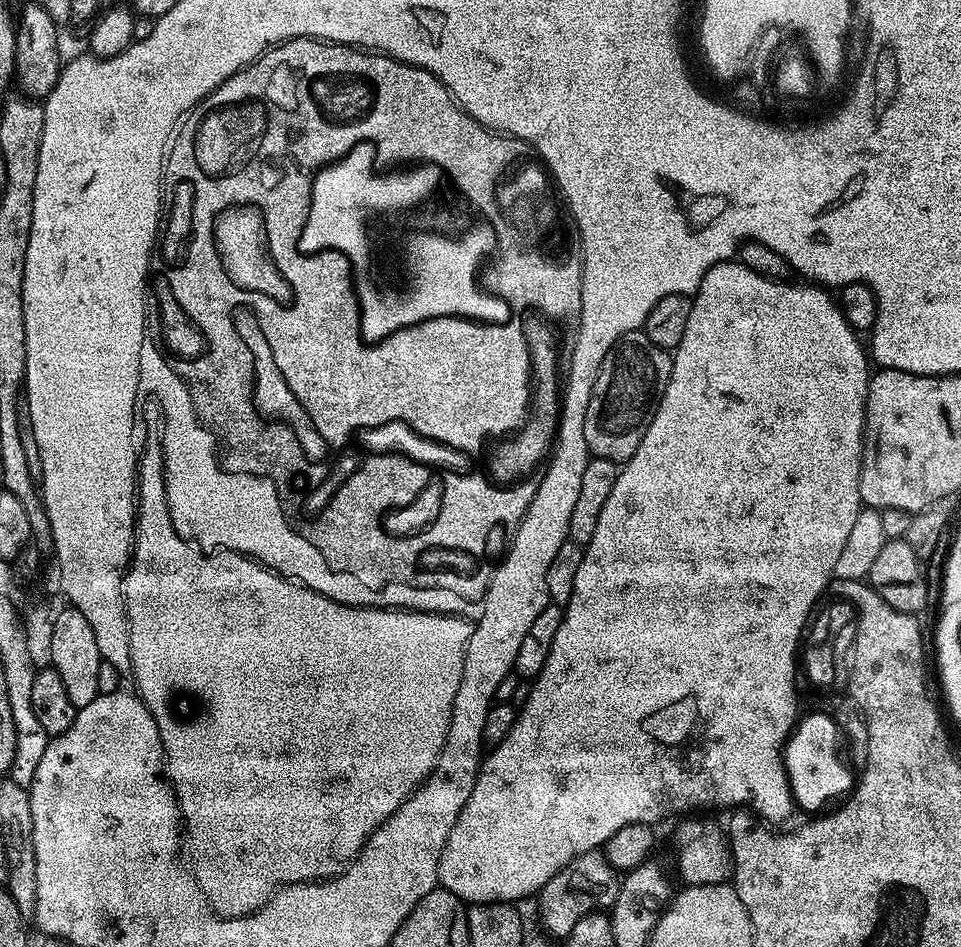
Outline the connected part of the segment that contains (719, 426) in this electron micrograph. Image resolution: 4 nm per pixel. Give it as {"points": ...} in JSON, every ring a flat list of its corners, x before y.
{"points":[[725,262,716,264,702,278,698,290,691,297,692,309,690,318,686,322,686,334,682,334,682,342,671,353,672,373,668,379,668,385,664,396,660,400,658,410,642,438,638,442,638,450,634,450,632,457,624,461,622,467,617,471,614,490,610,490,610,498,606,498,606,506,602,506,602,514,598,514,598,526,594,530,594,538,590,538,588,544,583,545,584,557,582,566,578,566,578,574,574,574,574,590,570,594,567,604,563,605,564,617,562,626,558,626,558,634,554,634,554,646,550,646,550,658,546,658,546,666,532,680,530,698,519,705,516,713,514,726,510,726,510,734,502,738,502,742,495,745,483,757,480,765,480,773,476,776,474,790,470,794,470,802,462,808,462,814,458,816,458,822,454,824,454,830,450,832,450,838,446,840,446,846,442,852,442,858,438,862,438,884,450,894,454,894,465,905,473,904,502,904,505,902,520,902,527,896,535,897,574,858,578,858,587,852,597,851,617,830,622,826,631,824,646,824,656,826,659,820,672,816,675,812,696,812,699,808,732,808,731,810,751,810,761,821,772,824,784,824,792,816,794,801,791,786,788,784,788,776,784,769,784,748,791,736,793,729,798,723,796,714,796,666,798,670,798,654,796,658,796,647,800,644,800,635,812,616,812,607,820,600,823,592,829,591,834,579,834,573,838,566,838,558,846,547,846,538,850,529,854,526,862,507,860,499,860,465,866,459,864,446,864,429,866,427,866,402,868,401,868,381,870,379,870,356,860,345,861,337,848,325,842,314,837,297,832,296,827,287,817,286,812,282,800,282,804,284,787,284,789,281,784,278,773,278,763,276,753,268,739,262]]}

